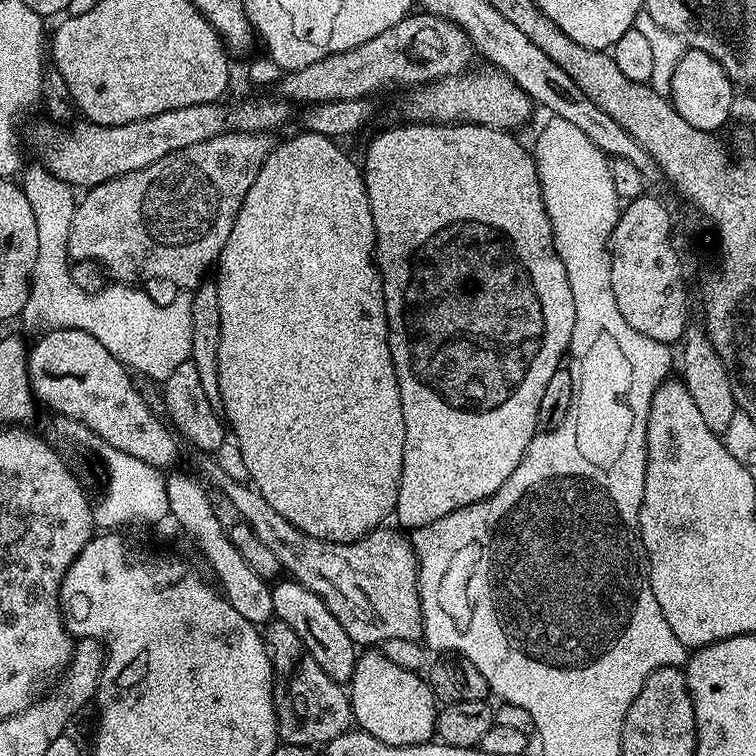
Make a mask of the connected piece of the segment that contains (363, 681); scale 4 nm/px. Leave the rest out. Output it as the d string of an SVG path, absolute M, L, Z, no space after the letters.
M364 650L357 655L350 681L352 719L359 731L374 734L386 746L427 744L436 736L438 701L421 673L394 666L383 651Z

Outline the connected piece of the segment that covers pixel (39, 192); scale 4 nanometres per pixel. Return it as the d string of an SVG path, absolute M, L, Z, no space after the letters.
M43 166L36 168L25 167L22 172L22 187L26 194L26 202L30 202L30 210L34 210L34 222L38 226L38 258L34 262L32 279L28 282L28 297L26 306L20 311L19 323L24 323L24 328L28 332L43 334L53 332L59 328L73 328L82 330L86 334L94 334L118 362L127 366L133 373L141 372L144 376L156 382L162 382L170 378L170 373L177 366L182 366L192 355L190 346L190 302L191 295L176 294L169 304L159 304L156 300L151 300L144 292L135 292L133 285L128 282L112 282L107 286L95 291L87 292L82 290L70 279L70 257L68 255L68 223L70 218L74 218L77 197L71 184L62 182L50 170Z

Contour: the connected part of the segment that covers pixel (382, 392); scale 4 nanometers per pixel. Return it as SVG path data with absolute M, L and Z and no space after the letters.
M308 130L308 132L302 133L301 136L292 136L289 140L282 141L281 144L279 141L273 147L272 152L262 166L262 170L258 170L258 178L254 178L254 186L250 186L250 190L238 210L238 218L230 230L230 238L226 238L226 246L220 252L218 261L220 273L214 277L214 283L218 290L218 310L222 310L222 334L218 342L219 407L222 409L223 417L230 427L231 435L236 437L238 446L242 446L242 458L246 462L248 480L252 487L260 491L262 498L266 498L266 502L270 502L270 506L274 506L274 510L278 510L278 514L282 514L282 518L286 518L286 522L298 526L298 530L302 530L314 538L345 544L346 542L354 542L358 538L362 538L367 532L373 532L373 530L381 527L387 521L384 520L387 516L391 517L395 513L396 503L398 502L398 486L402 478L402 458L404 457L406 430L404 429L404 419L402 418L402 402L400 401L400 391L398 390L398 378L396 377L394 362L390 354L390 346L388 345L388 319L384 309L384 283L380 281L380 273L374 263L376 231L374 230L374 218L370 214L370 198L366 194L361 165L357 161L355 164L338 145L340 144L335 139L318 134L314 130Z

